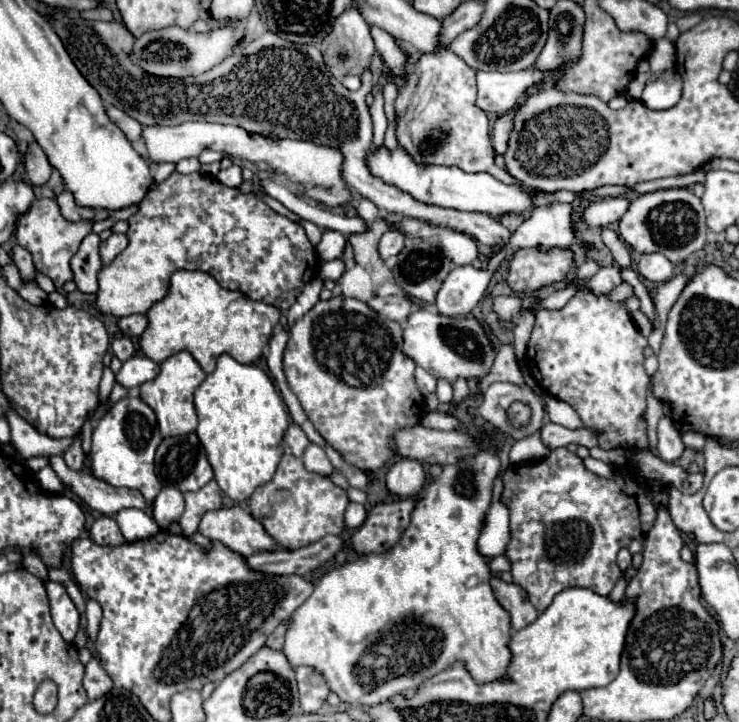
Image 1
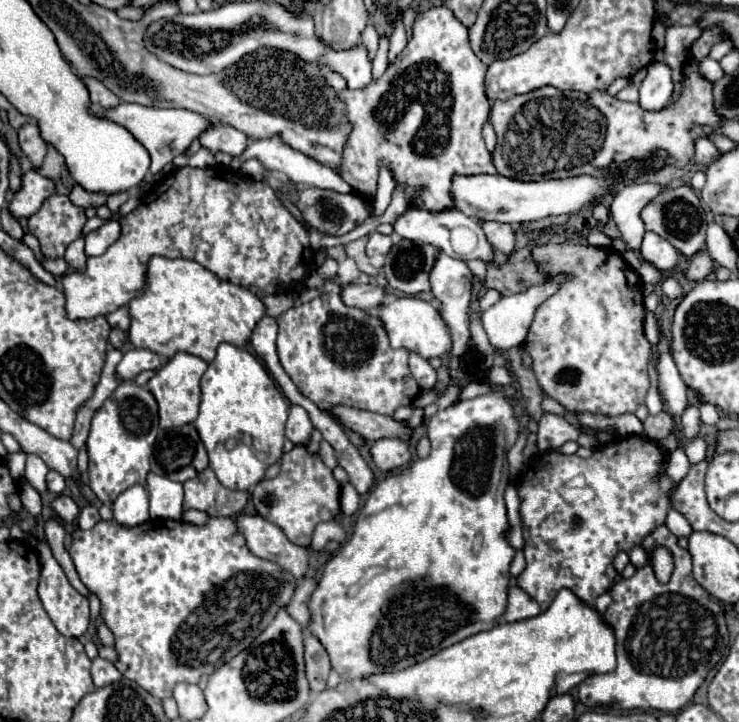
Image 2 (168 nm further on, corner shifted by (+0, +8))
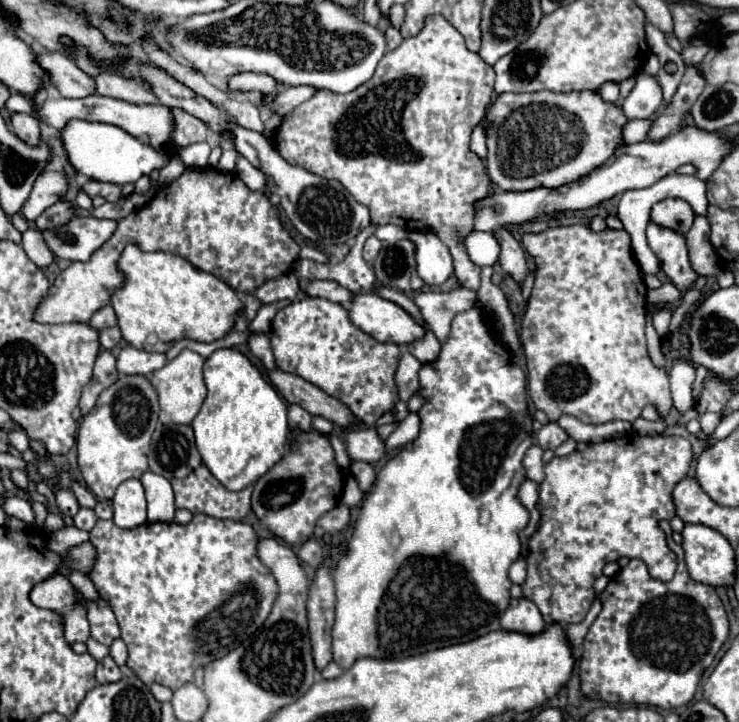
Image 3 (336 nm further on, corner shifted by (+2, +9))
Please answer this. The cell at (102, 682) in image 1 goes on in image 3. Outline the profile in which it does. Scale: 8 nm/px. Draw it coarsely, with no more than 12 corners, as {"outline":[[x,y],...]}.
{"outline":[[112,656],[98,662],[98,684],[118,682],[122,678]]}

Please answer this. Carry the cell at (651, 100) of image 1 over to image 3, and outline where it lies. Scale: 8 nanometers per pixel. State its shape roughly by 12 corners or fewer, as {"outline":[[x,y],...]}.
{"outline":[[650,74],[636,78],[622,100],[628,120],[650,118],[662,106],[662,88]]}

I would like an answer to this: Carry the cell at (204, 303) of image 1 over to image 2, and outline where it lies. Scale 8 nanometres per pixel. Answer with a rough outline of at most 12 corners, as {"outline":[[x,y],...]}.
{"outline":[[152,257],[130,341],[206,363],[266,305],[192,259]]}

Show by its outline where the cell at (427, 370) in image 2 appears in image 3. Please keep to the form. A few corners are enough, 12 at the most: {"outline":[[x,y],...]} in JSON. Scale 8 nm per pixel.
{"outline":[[404,352],[396,370],[400,400],[418,392],[422,364]]}

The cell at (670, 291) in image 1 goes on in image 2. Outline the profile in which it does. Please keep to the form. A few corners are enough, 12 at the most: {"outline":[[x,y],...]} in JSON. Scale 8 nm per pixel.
{"outline":[[700,251],[684,271],[686,281],[702,281],[712,271],[712,257]]}

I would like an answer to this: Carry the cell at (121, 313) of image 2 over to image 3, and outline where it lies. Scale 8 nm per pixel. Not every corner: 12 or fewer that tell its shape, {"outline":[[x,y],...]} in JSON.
{"outline":[[112,306],[96,310],[88,324],[96,330],[116,326]]}

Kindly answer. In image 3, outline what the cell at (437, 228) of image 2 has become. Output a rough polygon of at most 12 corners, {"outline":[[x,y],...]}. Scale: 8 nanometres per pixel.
{"outline":[[470,232],[464,240],[478,266],[498,262],[500,244],[492,232]]}

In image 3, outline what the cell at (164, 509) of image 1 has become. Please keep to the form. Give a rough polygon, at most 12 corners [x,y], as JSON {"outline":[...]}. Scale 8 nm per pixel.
{"outline":[[144,472],[148,522],[172,522],[176,506],[170,482]]}

